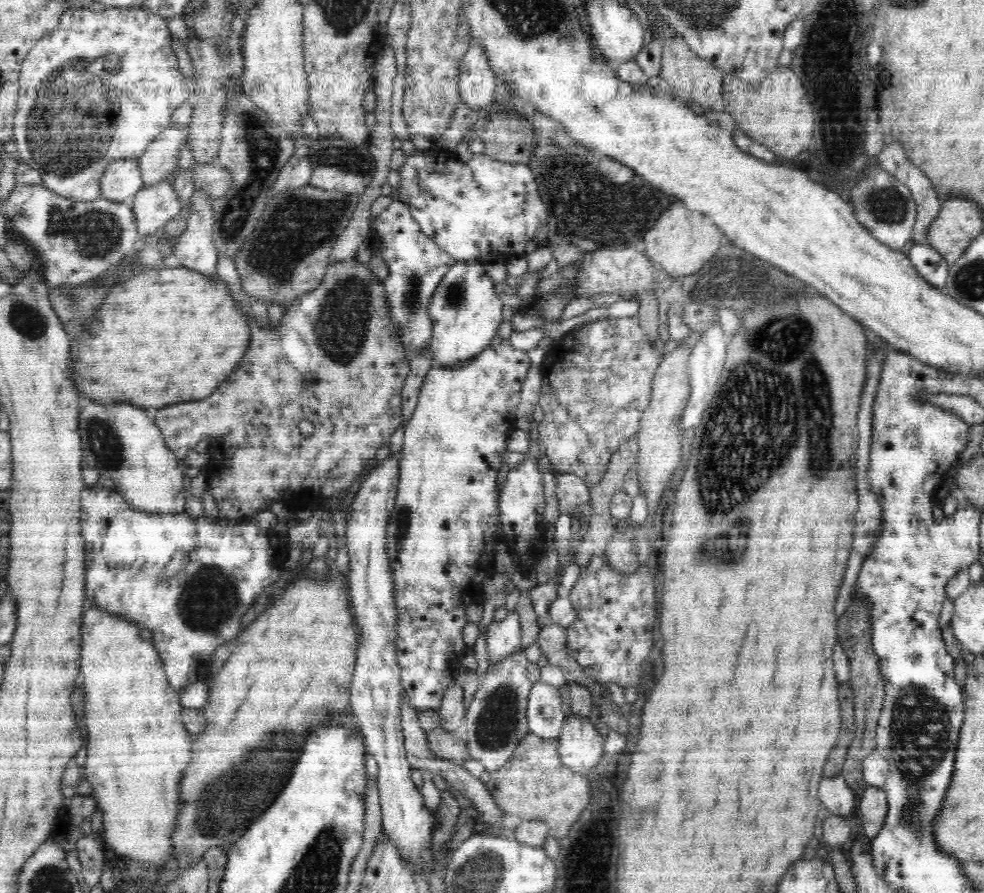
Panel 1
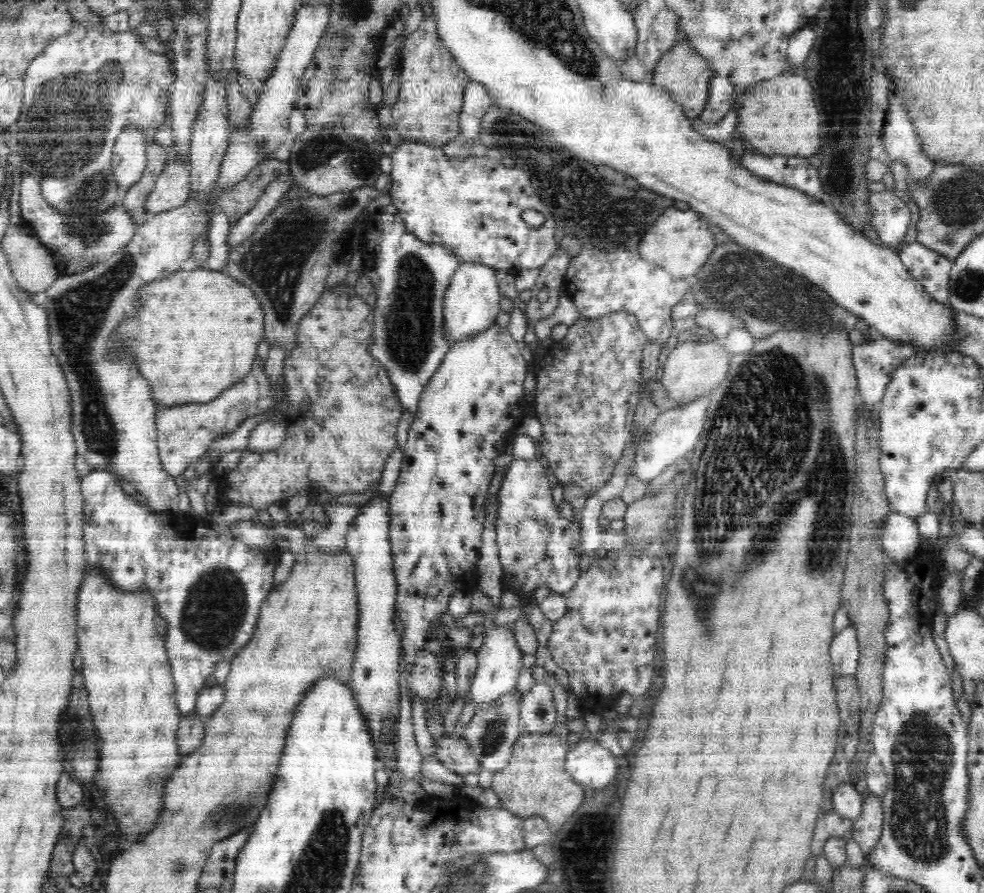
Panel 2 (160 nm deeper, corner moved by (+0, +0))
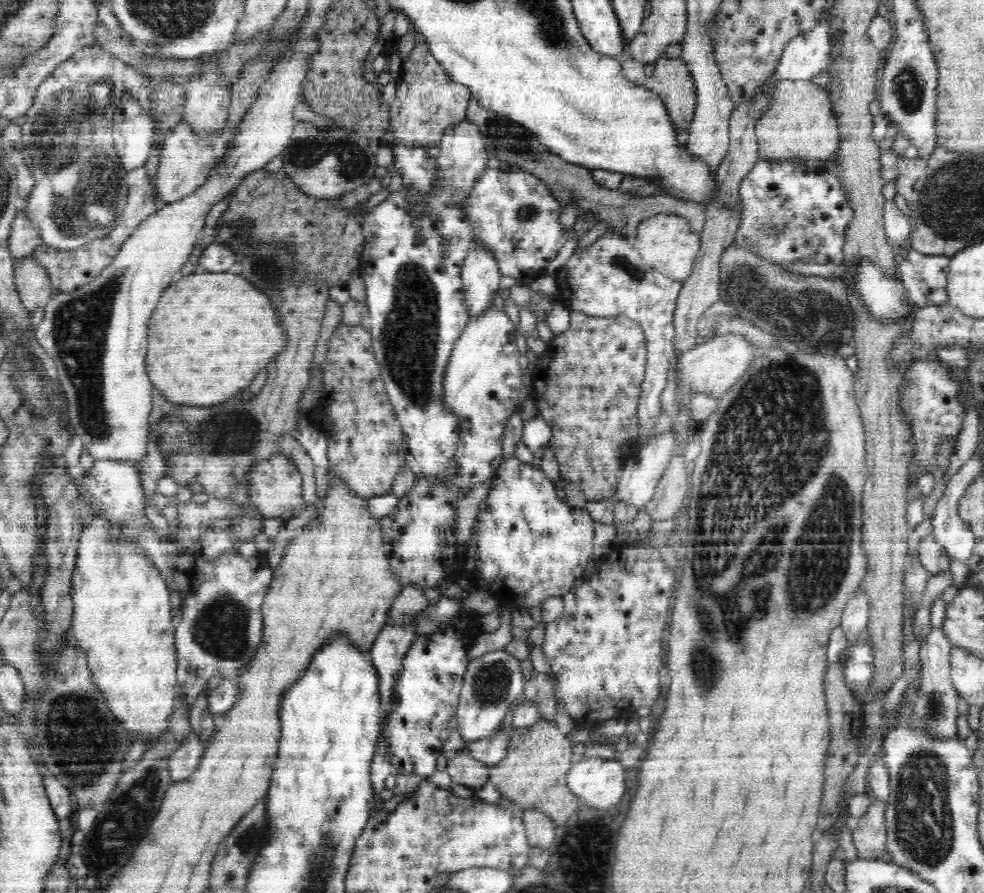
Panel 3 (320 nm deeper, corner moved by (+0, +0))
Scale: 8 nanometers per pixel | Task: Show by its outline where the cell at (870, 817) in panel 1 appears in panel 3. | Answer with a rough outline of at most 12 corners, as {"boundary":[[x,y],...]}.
{"boundary":[[873,798],[852,833],[858,857],[886,853],[887,804]]}

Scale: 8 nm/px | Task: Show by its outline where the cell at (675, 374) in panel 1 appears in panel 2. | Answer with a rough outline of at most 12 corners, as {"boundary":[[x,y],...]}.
{"boundary":[[689,340],[668,355],[660,383],[676,406],[711,394],[732,354]]}

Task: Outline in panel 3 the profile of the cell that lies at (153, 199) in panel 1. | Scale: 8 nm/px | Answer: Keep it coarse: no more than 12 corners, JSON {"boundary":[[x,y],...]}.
{"boundary":[[182,119],[163,140],[155,186],[173,203],[206,182],[216,138]]}

